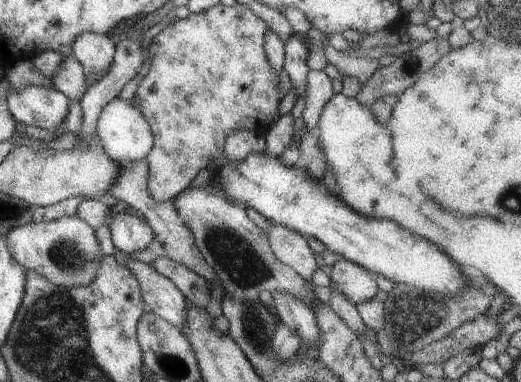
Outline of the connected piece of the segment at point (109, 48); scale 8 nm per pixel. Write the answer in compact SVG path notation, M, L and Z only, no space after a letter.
M85 31L73 43L73 55L83 65L87 77L105 75L115 52L115 40L107 34Z

